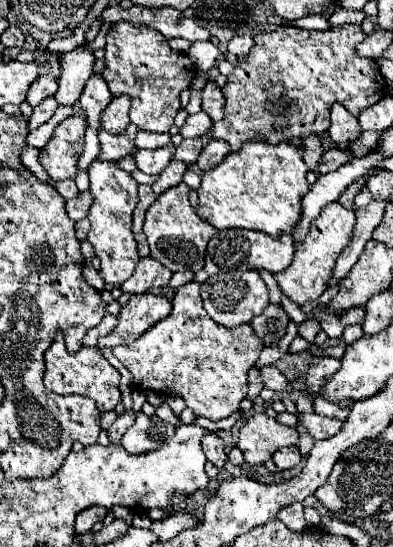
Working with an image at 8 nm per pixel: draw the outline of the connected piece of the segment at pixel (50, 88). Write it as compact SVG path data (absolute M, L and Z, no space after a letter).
M48 74L46 76L38 76L38 80L34 80L34 84L32 84L32 88L28 88L26 100L30 102L30 106L36 106L46 96L56 94L56 88L58 88L58 82L52 76L48 76Z

